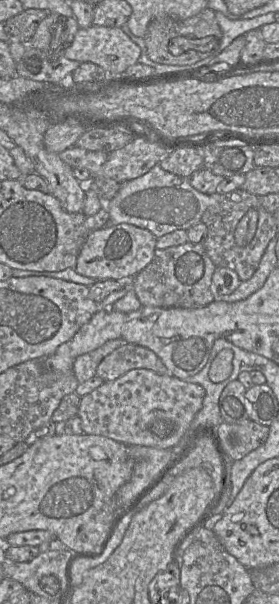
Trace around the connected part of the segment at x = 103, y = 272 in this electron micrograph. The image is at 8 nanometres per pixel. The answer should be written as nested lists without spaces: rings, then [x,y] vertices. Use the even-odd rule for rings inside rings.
[[[122,223],[89,232],[78,255],[75,270],[96,281],[134,278],[153,259],[156,237],[147,229]]]

